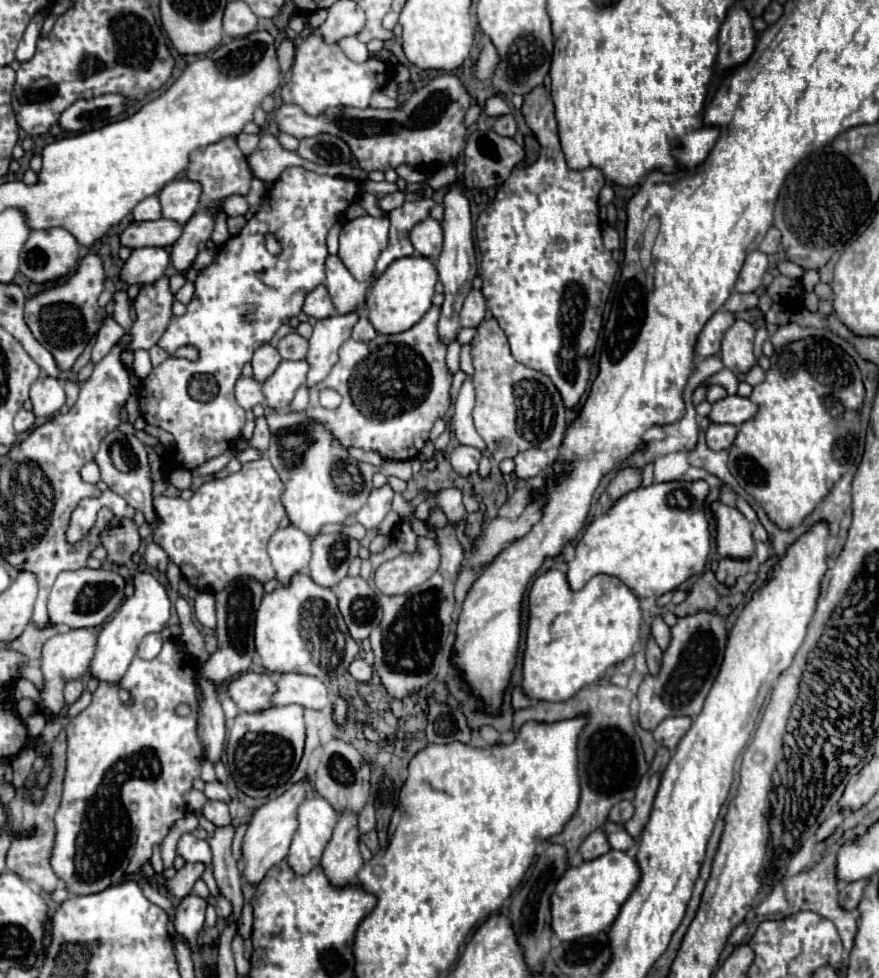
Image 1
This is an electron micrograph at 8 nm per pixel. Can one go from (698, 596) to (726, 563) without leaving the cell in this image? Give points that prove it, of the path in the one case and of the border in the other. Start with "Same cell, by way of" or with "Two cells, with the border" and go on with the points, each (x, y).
Two cells, with the border (715, 573), (718, 582), (720, 582), (722, 586)

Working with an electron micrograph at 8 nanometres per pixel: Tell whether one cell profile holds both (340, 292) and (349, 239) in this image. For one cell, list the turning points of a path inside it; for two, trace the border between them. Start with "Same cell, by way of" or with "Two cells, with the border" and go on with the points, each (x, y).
Two cells, with the border (338, 255), (341, 261), (343, 261), (343, 265), (347, 267), (357, 281), (368, 281), (373, 275)

